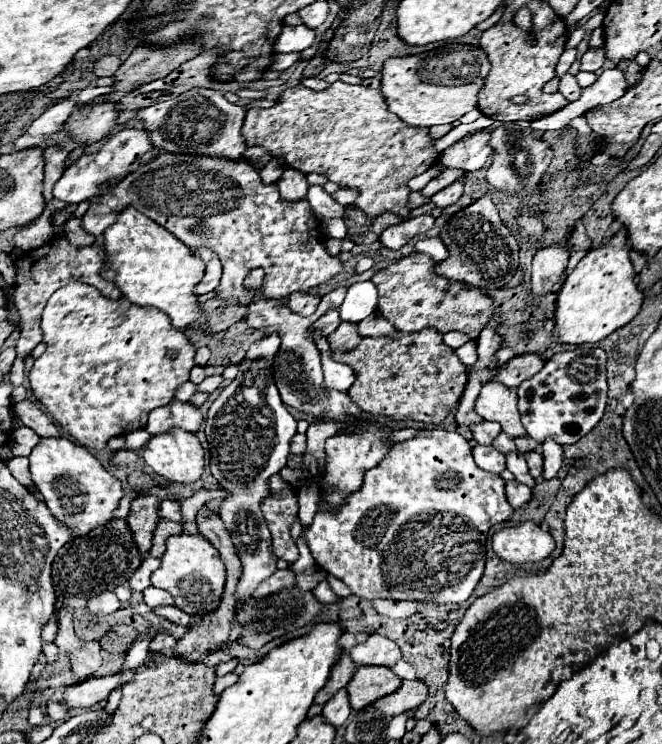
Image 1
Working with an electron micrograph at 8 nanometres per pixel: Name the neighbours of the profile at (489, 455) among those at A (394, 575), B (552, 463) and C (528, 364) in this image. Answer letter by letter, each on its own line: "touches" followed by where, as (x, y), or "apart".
A: touches (479, 466)
B: apart
C: apart

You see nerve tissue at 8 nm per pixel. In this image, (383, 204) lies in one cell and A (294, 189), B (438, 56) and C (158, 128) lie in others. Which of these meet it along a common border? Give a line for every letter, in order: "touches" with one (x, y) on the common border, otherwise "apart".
A: touches (297, 169)
B: touches (394, 114)
C: touches (241, 129)

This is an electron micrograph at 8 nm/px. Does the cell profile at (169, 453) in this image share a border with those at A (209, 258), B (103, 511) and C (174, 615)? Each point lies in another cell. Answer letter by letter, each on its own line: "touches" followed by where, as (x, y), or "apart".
A: apart
B: apart
C: apart

